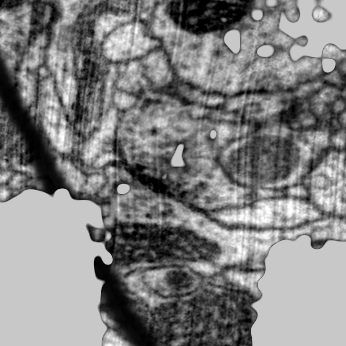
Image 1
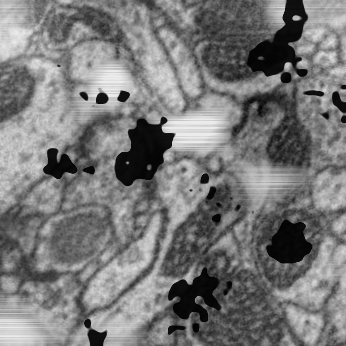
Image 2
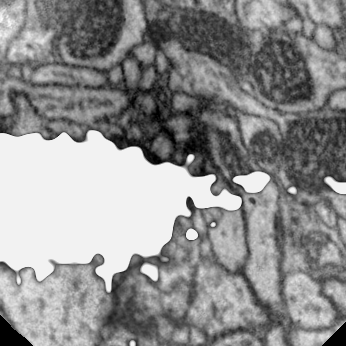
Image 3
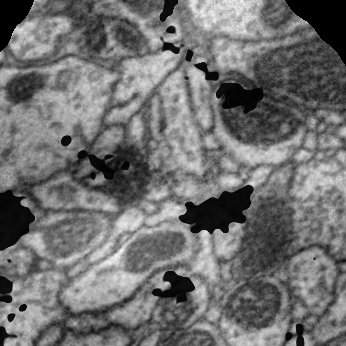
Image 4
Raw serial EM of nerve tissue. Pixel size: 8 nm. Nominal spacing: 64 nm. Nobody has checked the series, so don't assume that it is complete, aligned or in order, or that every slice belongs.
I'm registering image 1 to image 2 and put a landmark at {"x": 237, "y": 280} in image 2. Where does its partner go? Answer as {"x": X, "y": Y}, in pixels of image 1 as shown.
{"x": 175, "y": 307}

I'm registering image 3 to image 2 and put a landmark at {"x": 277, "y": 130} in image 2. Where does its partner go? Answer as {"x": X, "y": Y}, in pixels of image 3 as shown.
{"x": 180, "y": 26}

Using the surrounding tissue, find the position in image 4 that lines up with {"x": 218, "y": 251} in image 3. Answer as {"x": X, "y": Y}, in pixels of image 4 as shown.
{"x": 65, "y": 286}

